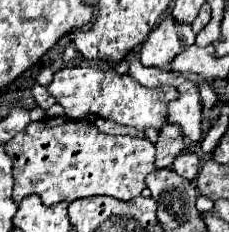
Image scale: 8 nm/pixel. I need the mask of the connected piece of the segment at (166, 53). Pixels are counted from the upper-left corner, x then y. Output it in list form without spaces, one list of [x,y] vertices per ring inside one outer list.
[[[165,17],[159,27],[147,37],[141,47],[141,65],[159,67],[171,71],[171,61],[189,45],[195,43],[195,33],[187,25],[175,23],[171,17]]]

